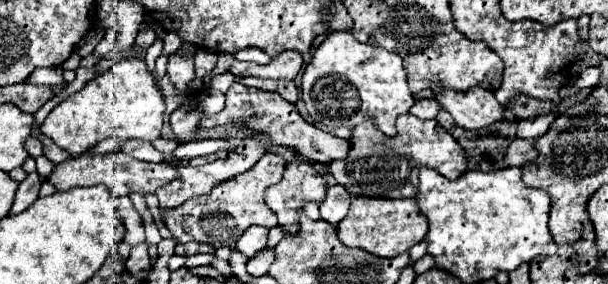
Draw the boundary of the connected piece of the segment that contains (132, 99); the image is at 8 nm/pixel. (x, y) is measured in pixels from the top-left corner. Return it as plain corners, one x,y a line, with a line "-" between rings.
140,59
118,61
110,71
98,75
82,91
64,99
42,123
42,135
50,137
58,147
78,157
102,139
114,137
118,141
142,139
154,141
160,137
164,125
164,97
160,95
154,75

